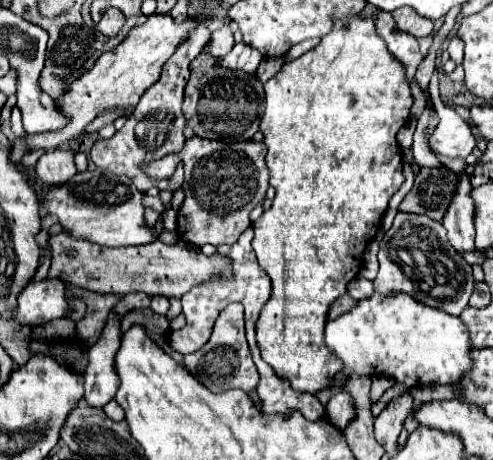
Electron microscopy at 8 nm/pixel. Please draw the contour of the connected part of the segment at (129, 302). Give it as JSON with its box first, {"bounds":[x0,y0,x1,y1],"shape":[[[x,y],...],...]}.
{"bounds":[115,292,151,316],"shape":[[[131,292],[131,294],[127,294],[127,296],[123,296],[117,304],[115,304],[115,310],[117,310],[117,314],[119,316],[123,316],[125,312],[129,312],[129,310],[133,310],[133,308],[149,308],[149,304],[151,304],[151,296],[143,296],[141,292]]]}

